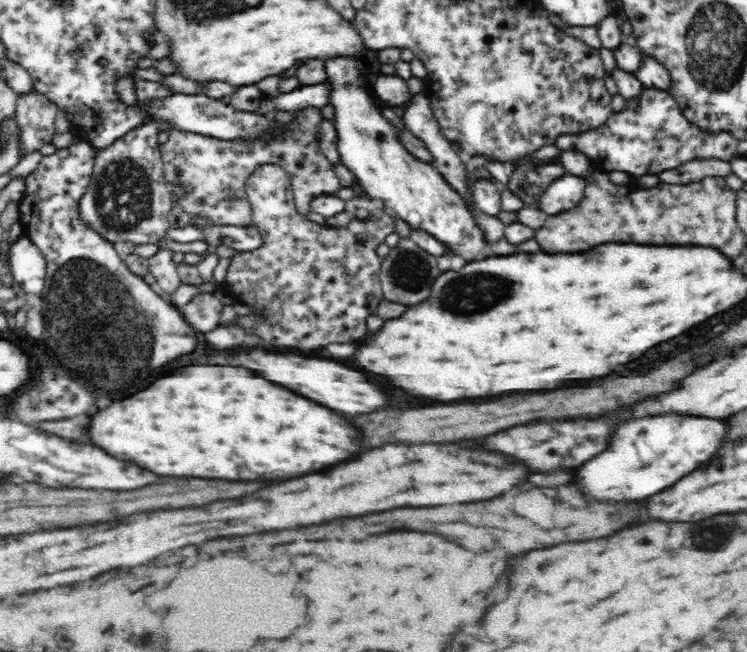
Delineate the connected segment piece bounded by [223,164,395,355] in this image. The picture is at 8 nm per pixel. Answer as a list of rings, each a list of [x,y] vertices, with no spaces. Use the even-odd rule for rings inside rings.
[[[261,164],[254,172],[246,179],[245,182],[246,194],[249,203],[251,204],[253,225],[256,227],[262,235],[262,246],[259,246],[256,250],[248,252],[237,252],[230,258],[230,265],[226,272],[226,281],[223,283],[226,291],[234,298],[234,302],[243,302],[247,304],[250,312],[253,309],[259,309],[261,315],[258,318],[258,322],[253,329],[245,329],[246,334],[258,334],[260,336],[260,344],[262,348],[266,350],[282,350],[282,348],[288,348],[288,350],[294,350],[302,352],[303,354],[314,355],[314,350],[318,350],[320,346],[326,346],[330,342],[338,342],[338,344],[346,344],[346,342],[356,342],[358,338],[364,336],[366,332],[366,318],[370,314],[376,314],[376,308],[378,308],[381,300],[384,299],[383,290],[381,287],[381,278],[379,272],[381,269],[382,257],[378,256],[376,247],[385,242],[386,236],[395,230],[394,216],[388,211],[376,210],[375,214],[370,216],[368,220],[362,221],[357,218],[350,218],[350,223],[345,227],[331,227],[326,225],[316,224],[316,222],[310,222],[306,216],[301,216],[296,210],[295,201],[293,200],[292,189],[290,186],[289,174],[276,164]]]

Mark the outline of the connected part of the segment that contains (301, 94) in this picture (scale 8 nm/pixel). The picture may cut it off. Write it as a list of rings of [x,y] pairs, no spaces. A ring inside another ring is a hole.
[[[325,82],[314,86],[302,85],[287,94],[280,92],[278,97],[264,100],[257,113],[262,116],[271,116],[277,109],[292,113],[306,108],[321,108],[328,105],[330,91],[332,91],[330,85],[326,85]]]

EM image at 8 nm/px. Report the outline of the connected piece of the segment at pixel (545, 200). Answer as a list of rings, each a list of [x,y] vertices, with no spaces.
[[[560,176],[538,195],[536,204],[546,214],[560,214],[574,208],[584,196],[584,180],[576,176]]]

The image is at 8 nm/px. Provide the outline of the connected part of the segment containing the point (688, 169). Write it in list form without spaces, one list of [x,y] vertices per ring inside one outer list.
[[[705,158],[688,160],[676,168],[662,171],[658,177],[660,181],[668,184],[685,185],[698,182],[707,176],[724,178],[731,172],[731,166],[726,160],[719,158]]]

